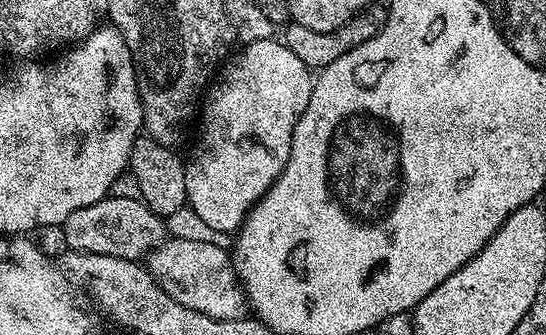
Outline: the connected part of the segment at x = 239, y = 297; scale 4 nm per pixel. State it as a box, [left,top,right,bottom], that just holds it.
[148,238,248,319]

